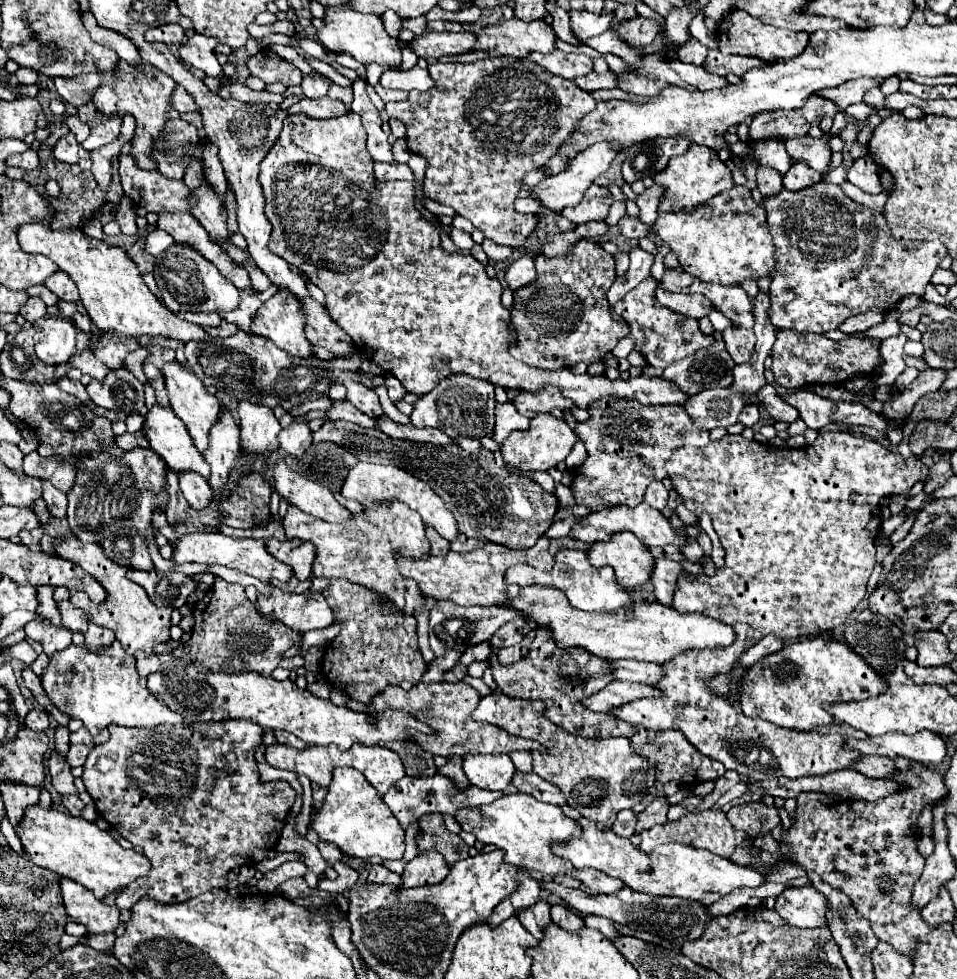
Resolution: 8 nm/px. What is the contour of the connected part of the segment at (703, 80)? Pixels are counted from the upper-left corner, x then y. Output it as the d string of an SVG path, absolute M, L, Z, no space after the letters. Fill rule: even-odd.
M674 58L673 61L671 61L671 67L679 73L679 77L681 77L687 85L691 85L691 87L695 87L695 89L699 89L699 91L723 89L723 87L729 85L729 81L727 81L725 77L713 75L713 73L705 71L703 67L683 63L683 61L679 61L677 58Z

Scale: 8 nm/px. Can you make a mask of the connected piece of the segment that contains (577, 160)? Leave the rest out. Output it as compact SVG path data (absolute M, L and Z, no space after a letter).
M609 141L595 143L595 145L587 147L585 151L581 151L577 157L573 157L571 163L569 163L569 167L567 167L565 171L557 173L557 175L553 175L553 177L549 177L549 179L545 179L545 181L541 181L541 183L531 191L531 195L537 197L537 199L541 199L543 205L549 207L549 209L553 209L553 211L561 211L561 209L565 209L565 207L575 207L575 205L581 203L585 191L593 185L593 181L595 181L601 173L605 173L605 171L609 169L611 161L619 155L619 151L621 151L621 147L619 147L617 143L609 143Z

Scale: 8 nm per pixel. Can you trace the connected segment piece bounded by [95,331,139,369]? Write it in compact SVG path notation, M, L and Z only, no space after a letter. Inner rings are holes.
M99 333L101 343L95 351L95 357L101 359L111 369L121 369L125 365L125 359L129 353L139 349L139 343L135 339L111 339L111 335Z

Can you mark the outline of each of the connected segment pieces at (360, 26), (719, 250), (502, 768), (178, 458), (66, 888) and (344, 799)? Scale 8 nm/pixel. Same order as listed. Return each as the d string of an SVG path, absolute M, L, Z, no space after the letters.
M343 3L343 7L327 7L325 29L317 31L317 39L321 41L321 45L325 49L329 49L333 53L349 53L355 61L359 61L363 65L379 63L389 69L401 67L401 47L383 29L381 17L373 15L373 13L357 13L349 7L349 3Z
M735 185L731 191L717 195L711 203L705 203L695 211L661 215L657 217L655 233L663 239L663 243L669 243L671 251L679 257L679 265L701 281L729 287L741 285L747 279L771 279L777 265L767 215L763 207L753 201L749 187Z
M509 755L463 757L463 771L469 777L471 785L489 791L505 791L517 773Z
M155 405L145 417L149 447L169 465L173 473L195 471L205 479L211 477L207 461L199 455L199 451L195 451L195 445L187 435L187 427L171 409Z
M61 879L61 893L69 919L85 925L89 933L113 933L119 927L119 909L95 899L83 885Z
M337 767L333 771L327 799L317 811L311 829L317 831L321 841L333 841L343 853L359 859L373 855L381 859L401 859L405 853L405 829L377 795L375 787L371 787L359 771L349 767Z

